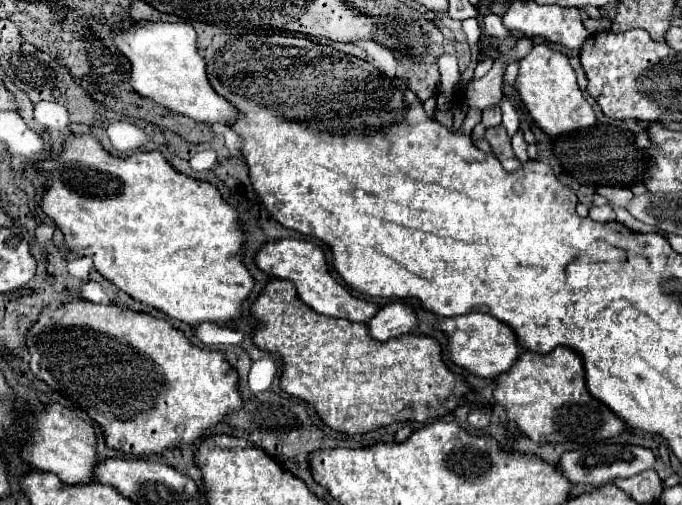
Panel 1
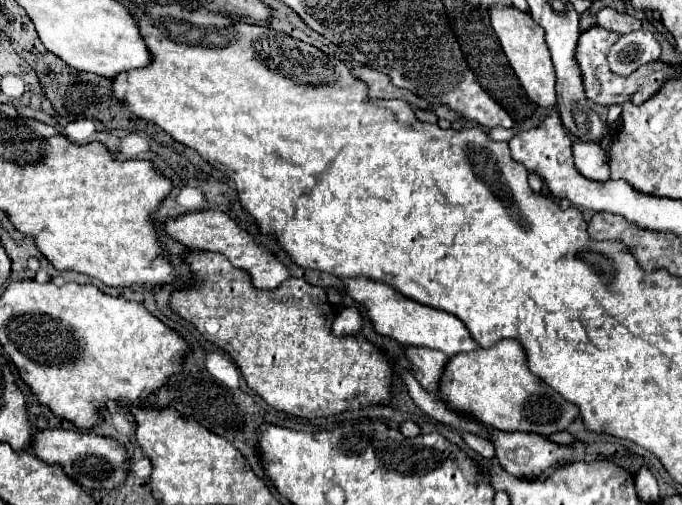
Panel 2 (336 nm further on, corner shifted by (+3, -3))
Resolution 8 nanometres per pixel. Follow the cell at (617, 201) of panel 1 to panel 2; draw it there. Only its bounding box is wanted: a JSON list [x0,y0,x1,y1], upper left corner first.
[572,143,610,181]

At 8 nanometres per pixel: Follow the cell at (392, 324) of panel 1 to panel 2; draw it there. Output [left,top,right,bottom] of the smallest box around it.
[332,307,362,335]

